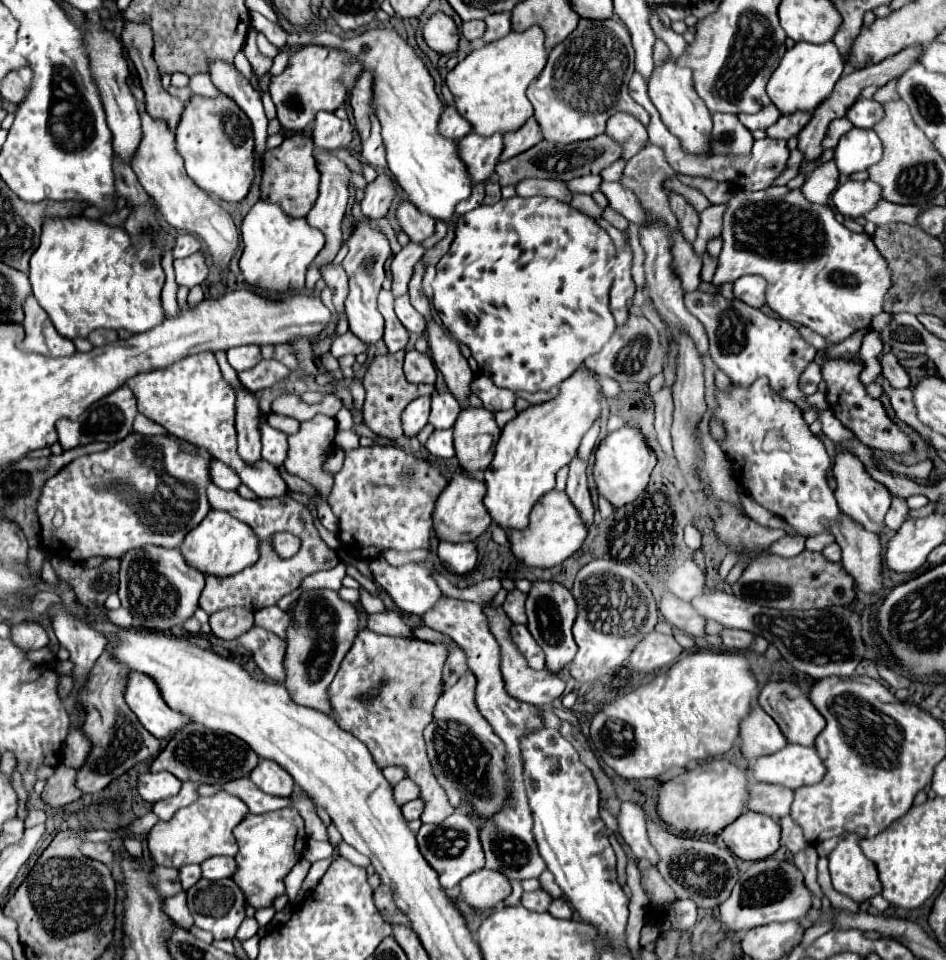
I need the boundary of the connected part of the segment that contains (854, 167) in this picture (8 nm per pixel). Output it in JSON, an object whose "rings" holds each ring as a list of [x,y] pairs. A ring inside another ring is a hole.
{"rings":[[[853,128],[849,130],[835,148],[835,164],[841,176],[851,176],[853,172],[867,170],[881,160],[881,140],[875,130]]]}

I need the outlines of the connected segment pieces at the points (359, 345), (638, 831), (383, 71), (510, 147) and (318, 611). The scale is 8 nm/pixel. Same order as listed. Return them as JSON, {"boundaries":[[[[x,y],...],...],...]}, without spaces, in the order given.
{"boundaries":[[[[351,332],[337,336],[337,338],[333,340],[331,348],[329,348],[329,352],[331,352],[335,358],[339,358],[339,356],[343,356],[343,354],[353,354],[353,356],[357,356],[357,354],[361,354],[361,352],[365,352],[365,350],[367,350],[367,346],[365,346],[361,340],[357,340],[355,334],[351,334]]],[[[623,802],[621,812],[617,816],[617,822],[619,822],[621,836],[631,846],[633,854],[639,860],[649,858],[651,866],[657,866],[657,850],[653,850],[653,844],[649,842],[643,810],[633,802]]],[[[389,28],[367,30],[361,36],[349,39],[323,31],[312,44],[347,50],[361,62],[363,70],[373,74],[373,106],[377,106],[377,118],[383,126],[381,134],[393,178],[421,212],[437,220],[451,218],[455,204],[469,198],[471,180],[465,164],[457,156],[457,142],[443,138],[437,130],[443,104],[437,98],[435,82],[415,48]]],[[[529,118],[519,130],[503,134],[503,154],[501,154],[501,162],[509,160],[529,148],[533,148],[537,142],[541,142],[541,128],[537,124],[535,118]]],[[[319,588],[301,590],[299,598],[287,608],[287,612],[291,614],[291,622],[285,636],[285,688],[289,690],[293,702],[329,714],[331,704],[327,700],[327,686],[337,674],[341,658],[345,658],[359,632],[357,610],[353,604],[341,600],[335,590]]]]}

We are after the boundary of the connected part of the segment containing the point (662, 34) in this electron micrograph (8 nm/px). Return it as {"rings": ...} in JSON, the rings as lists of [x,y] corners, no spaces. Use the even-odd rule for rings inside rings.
{"rings":[[[649,6],[649,14],[651,14],[651,16],[649,16],[649,24],[651,24],[653,32],[655,32],[655,38],[663,40],[663,42],[671,48],[673,58],[677,58],[677,56],[679,56],[679,50],[685,48],[685,40],[683,40],[683,36],[681,36],[681,34],[675,34],[671,28],[663,26],[663,22],[661,22],[661,18],[659,18],[659,14],[655,12],[653,6]]]}

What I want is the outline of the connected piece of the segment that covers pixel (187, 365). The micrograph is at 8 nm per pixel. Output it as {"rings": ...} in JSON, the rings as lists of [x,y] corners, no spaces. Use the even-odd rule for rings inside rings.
{"rings":[[[211,352],[193,354],[173,366],[151,370],[145,374],[137,374],[127,380],[127,386],[137,398],[139,412],[147,416],[151,422],[161,424],[169,434],[175,434],[189,444],[201,446],[213,454],[213,458],[231,466],[245,486],[249,486],[259,498],[273,498],[287,494],[287,484],[281,478],[281,472],[259,460],[253,466],[247,466],[237,454],[237,434],[235,434],[235,394],[233,388],[223,380],[217,358]]]}

